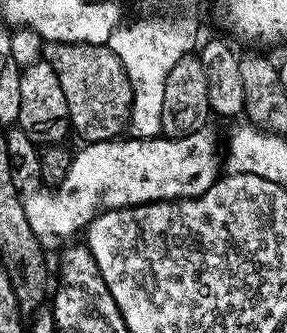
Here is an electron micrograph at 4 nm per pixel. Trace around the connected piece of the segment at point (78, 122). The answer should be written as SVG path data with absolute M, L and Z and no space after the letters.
M45 42L43 61L55 68L63 97L67 99L69 124L82 143L108 142L126 129L133 112L133 81L125 65L108 45L96 46L82 42Z

